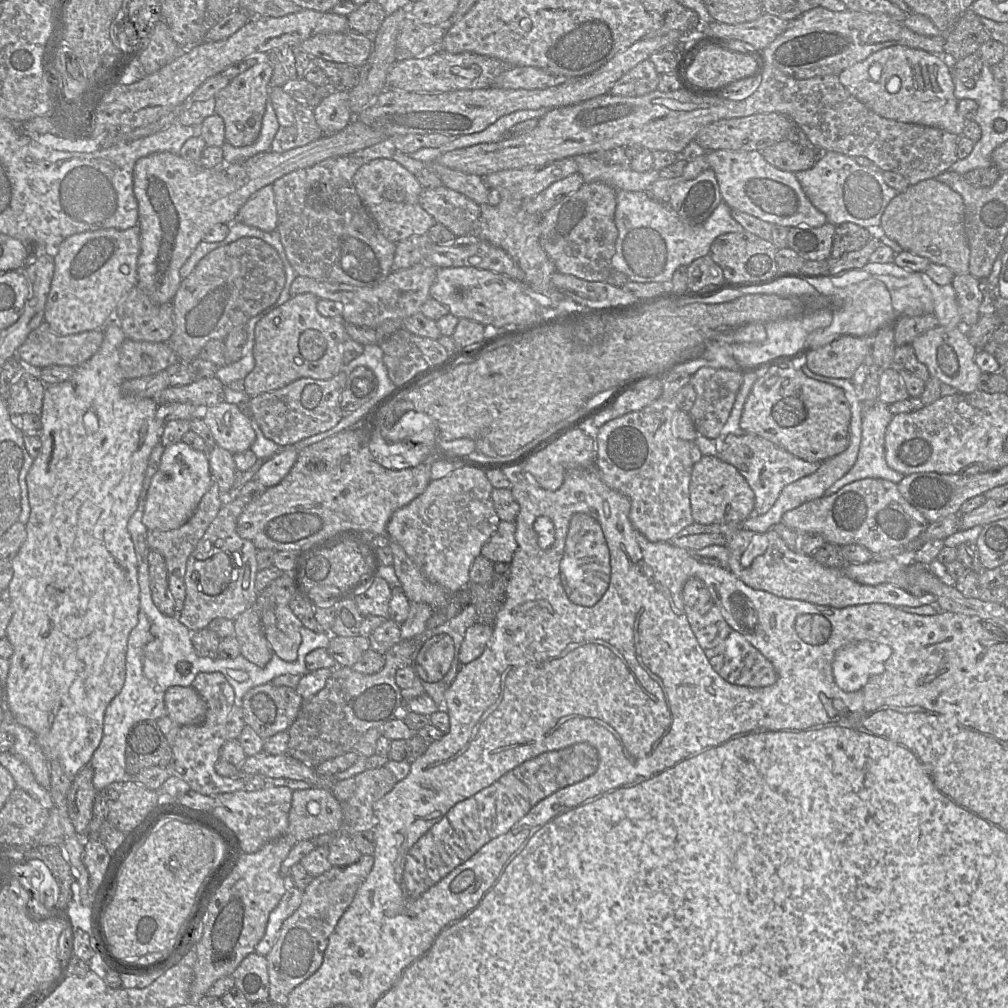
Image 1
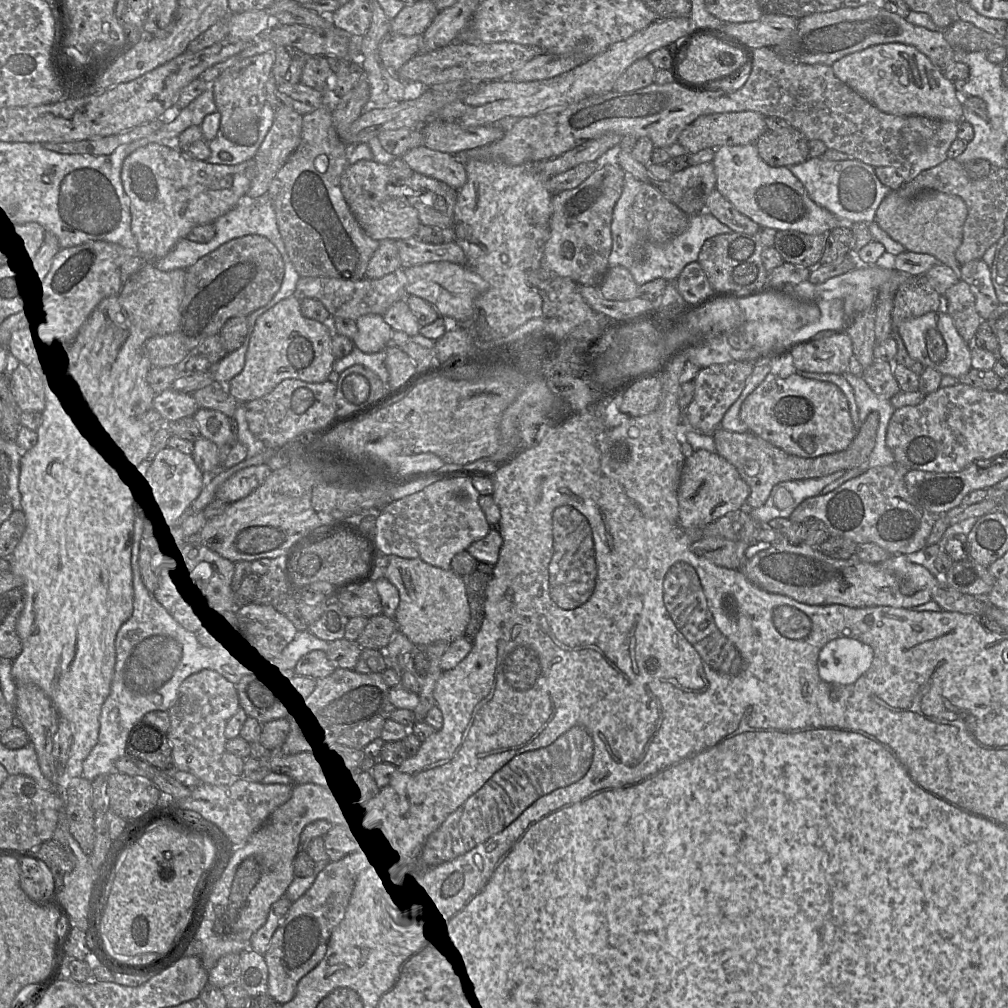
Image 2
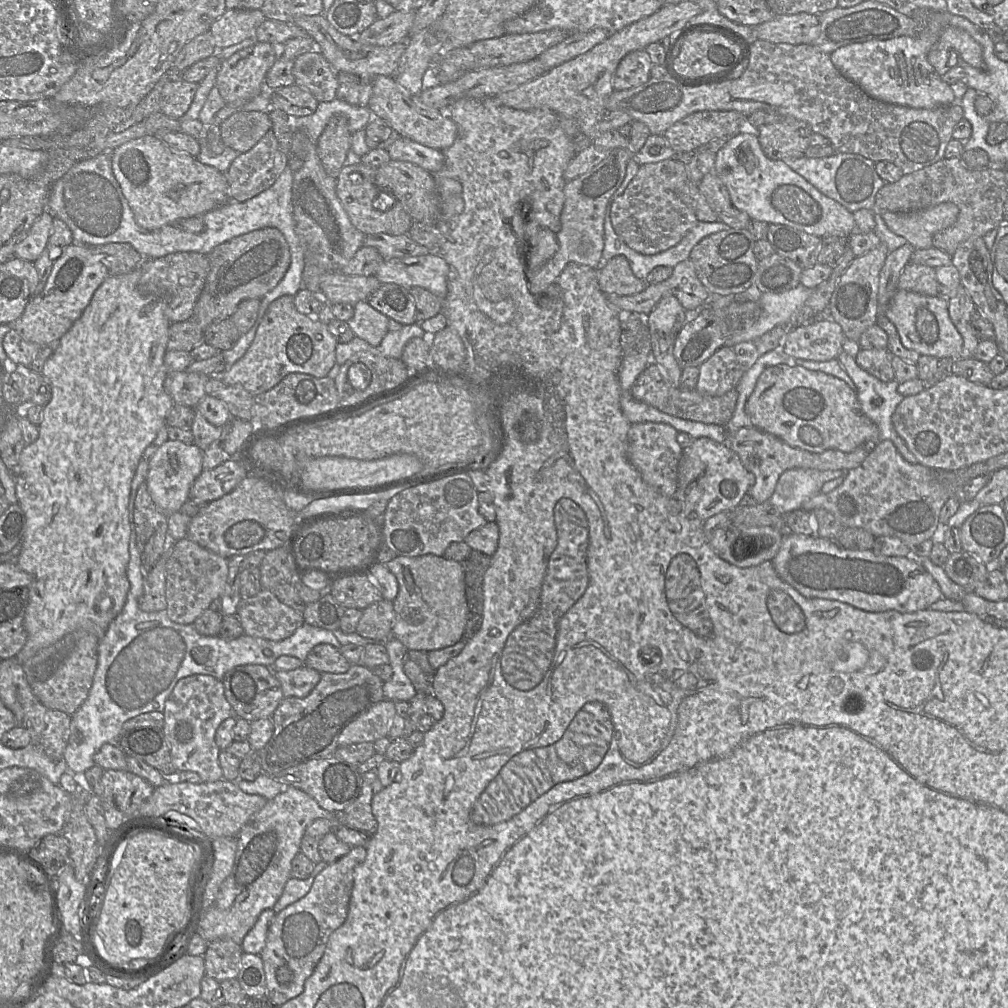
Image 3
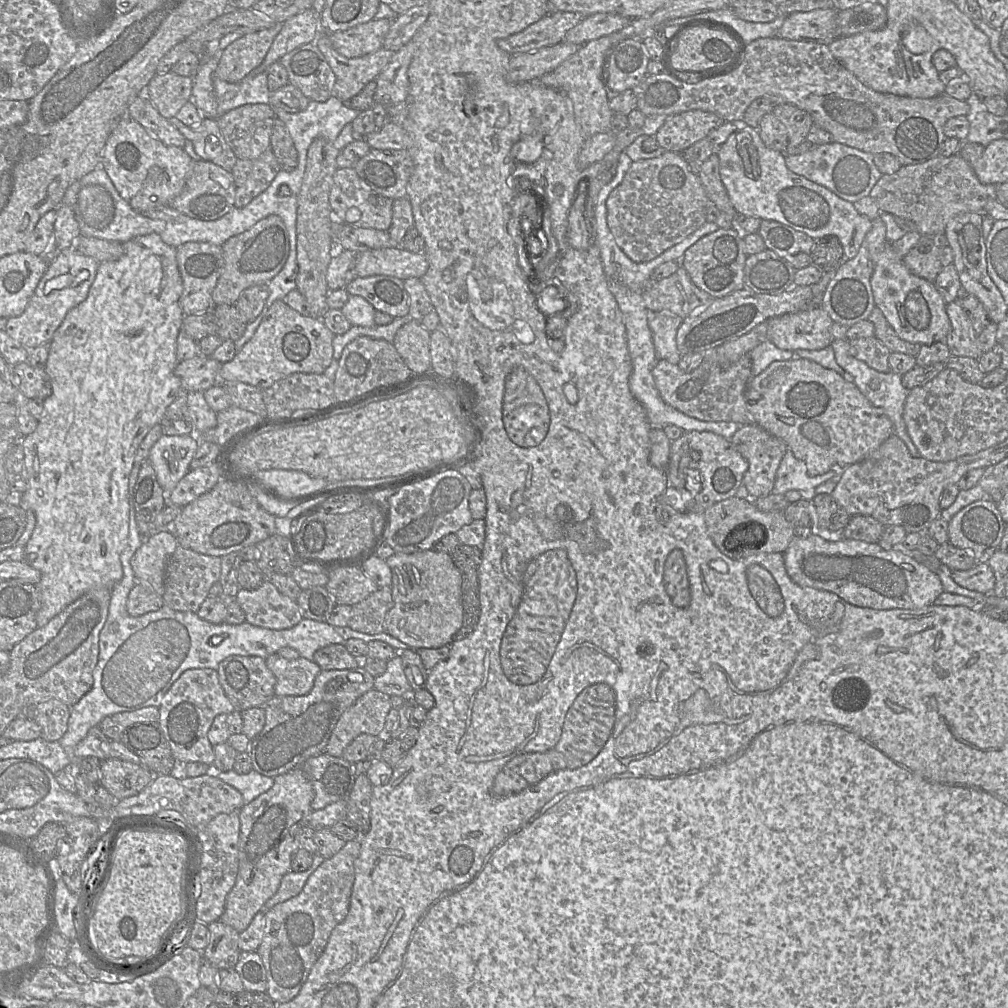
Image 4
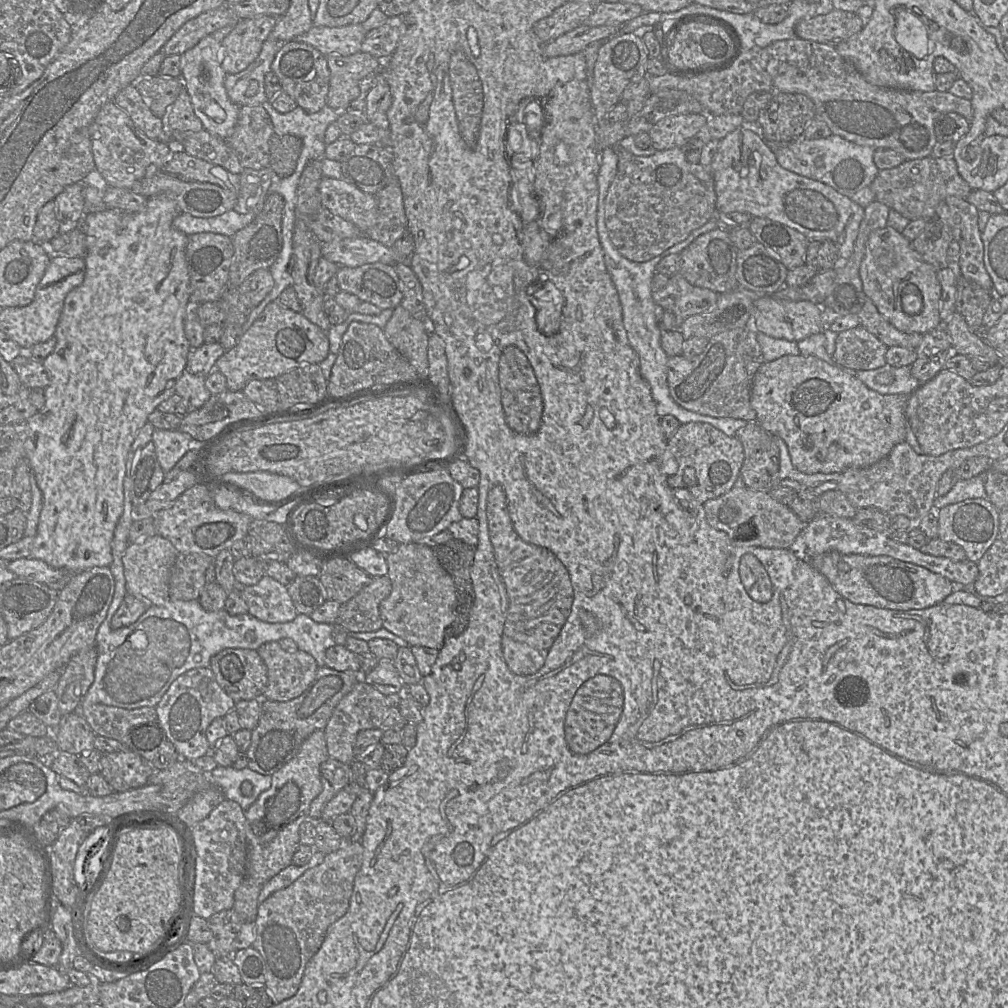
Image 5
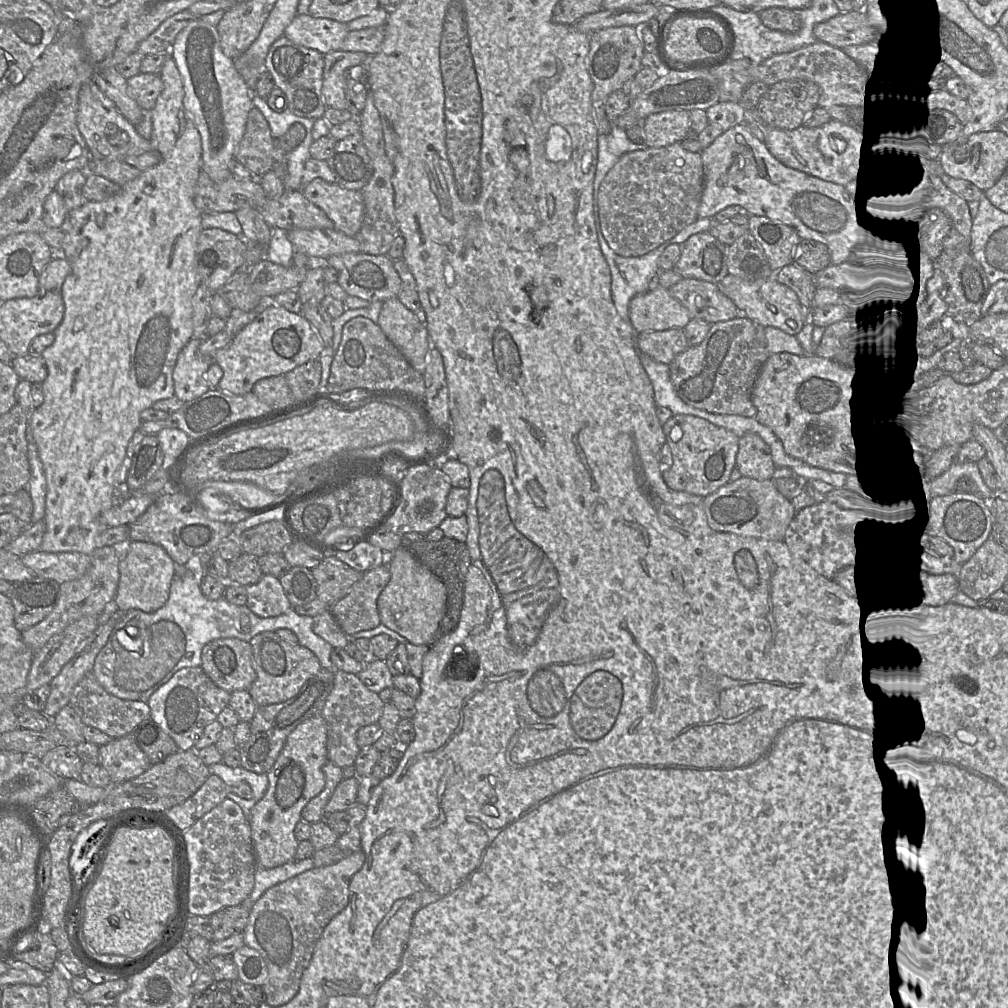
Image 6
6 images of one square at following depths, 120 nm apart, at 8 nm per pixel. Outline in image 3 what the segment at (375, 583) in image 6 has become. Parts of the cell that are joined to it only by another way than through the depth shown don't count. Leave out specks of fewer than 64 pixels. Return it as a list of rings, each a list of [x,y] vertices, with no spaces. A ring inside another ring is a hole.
[[[383,598],[362,610],[356,633],[365,638],[387,641],[391,638],[394,617],[393,601]]]

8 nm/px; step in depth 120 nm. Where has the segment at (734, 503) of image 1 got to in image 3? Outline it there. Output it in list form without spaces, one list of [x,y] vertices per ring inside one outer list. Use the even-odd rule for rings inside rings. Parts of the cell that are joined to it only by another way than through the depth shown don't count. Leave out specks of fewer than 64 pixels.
[[[699,437],[682,449],[675,498],[687,517],[705,521],[720,512],[734,510],[753,483],[752,473],[746,470],[738,455],[726,443]]]

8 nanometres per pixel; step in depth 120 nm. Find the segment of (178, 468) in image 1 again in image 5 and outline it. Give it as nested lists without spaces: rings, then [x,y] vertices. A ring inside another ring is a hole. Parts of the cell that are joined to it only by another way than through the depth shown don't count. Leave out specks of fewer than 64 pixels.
[[[155,429],[152,441],[164,472],[168,472],[190,449],[196,450],[200,443],[186,433],[164,429]]]

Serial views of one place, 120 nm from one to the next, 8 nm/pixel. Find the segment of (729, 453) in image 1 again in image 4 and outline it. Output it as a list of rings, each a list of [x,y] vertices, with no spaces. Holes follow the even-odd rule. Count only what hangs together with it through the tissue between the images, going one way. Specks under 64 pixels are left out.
[[[756,423],[740,425],[729,440],[748,463],[742,483],[750,498],[770,494],[787,445]]]

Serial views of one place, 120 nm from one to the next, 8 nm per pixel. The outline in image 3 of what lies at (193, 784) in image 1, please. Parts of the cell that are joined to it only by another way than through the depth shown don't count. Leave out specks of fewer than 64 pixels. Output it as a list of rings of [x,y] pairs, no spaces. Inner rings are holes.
[[[204,674],[181,678],[165,702],[163,715],[163,734],[176,769],[196,772],[203,782],[224,779],[219,764],[221,750],[215,742],[215,733],[218,726],[234,712],[225,697],[222,681]]]

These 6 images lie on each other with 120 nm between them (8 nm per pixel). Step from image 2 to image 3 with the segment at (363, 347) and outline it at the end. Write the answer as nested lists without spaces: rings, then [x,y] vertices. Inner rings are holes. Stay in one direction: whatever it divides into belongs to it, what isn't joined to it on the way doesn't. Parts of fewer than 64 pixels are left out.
[[[367,301],[357,302],[354,313],[347,321],[356,337],[371,346],[378,346],[388,332],[389,318],[374,309]]]

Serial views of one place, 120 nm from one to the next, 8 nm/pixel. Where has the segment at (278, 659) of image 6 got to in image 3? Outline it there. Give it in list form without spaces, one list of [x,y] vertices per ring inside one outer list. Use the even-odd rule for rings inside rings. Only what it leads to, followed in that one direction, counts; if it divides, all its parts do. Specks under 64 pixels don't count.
[[[302,665],[294,670],[274,671],[272,675],[280,682],[284,697],[306,697],[318,684],[321,672]]]

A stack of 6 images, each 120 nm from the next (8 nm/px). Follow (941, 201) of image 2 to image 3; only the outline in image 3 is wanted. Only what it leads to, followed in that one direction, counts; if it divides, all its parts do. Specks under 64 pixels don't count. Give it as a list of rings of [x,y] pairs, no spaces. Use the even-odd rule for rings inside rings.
[[[952,202],[914,212],[880,212],[888,228],[904,237],[914,249],[933,247],[933,236],[954,224],[958,214],[959,208]]]

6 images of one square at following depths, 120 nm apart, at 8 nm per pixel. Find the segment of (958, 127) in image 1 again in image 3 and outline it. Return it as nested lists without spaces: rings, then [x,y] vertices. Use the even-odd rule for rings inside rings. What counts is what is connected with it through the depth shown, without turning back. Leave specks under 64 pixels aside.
[[[914,10],[912,18],[922,24],[924,30],[917,37],[900,36],[888,40],[870,40],[862,43],[849,44],[840,47],[830,54],[830,59],[835,68],[847,79],[859,86],[868,96],[878,101],[907,106],[911,108],[932,109],[937,106],[950,105],[957,102],[949,84],[942,81],[927,60],[927,55],[934,44],[952,48],[960,59],[977,69],[984,69],[983,50],[981,45],[966,31],[940,24],[932,20],[935,11]]]

